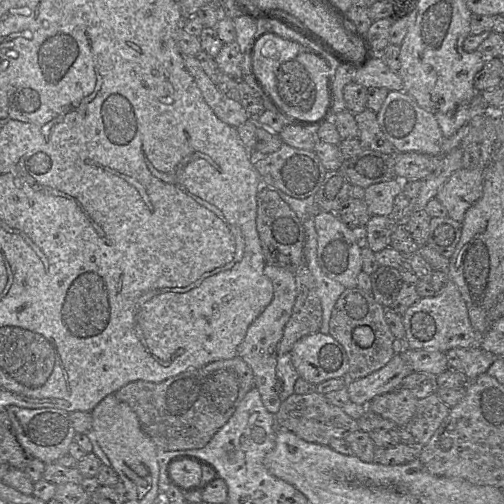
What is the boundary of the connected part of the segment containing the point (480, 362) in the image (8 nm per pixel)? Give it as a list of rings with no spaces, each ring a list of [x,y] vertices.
[[[479,346],[454,348],[446,352],[449,369],[463,373],[468,381],[488,371],[496,356]]]

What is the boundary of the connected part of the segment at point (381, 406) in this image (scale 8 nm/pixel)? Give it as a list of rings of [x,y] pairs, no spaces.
[[[411,389],[392,391],[379,395],[367,404],[367,410],[405,427],[415,414],[417,399]]]

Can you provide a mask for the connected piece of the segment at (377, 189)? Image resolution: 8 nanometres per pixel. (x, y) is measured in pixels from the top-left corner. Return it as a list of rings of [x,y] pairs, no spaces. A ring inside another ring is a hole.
[[[392,179],[365,190],[364,203],[371,217],[389,218],[395,197],[402,192],[403,181]]]

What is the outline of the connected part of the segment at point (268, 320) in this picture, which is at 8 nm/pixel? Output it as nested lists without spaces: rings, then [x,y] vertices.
[[[265,264],[264,274],[272,283],[273,299],[248,327],[243,341],[237,348],[237,356],[251,368],[255,388],[258,389],[266,410],[272,414],[276,414],[282,402],[279,398],[279,394],[274,391],[274,384],[277,380],[276,348],[282,337],[284,327],[291,315],[296,297],[296,289],[293,277],[294,273],[284,272],[276,267]]]

